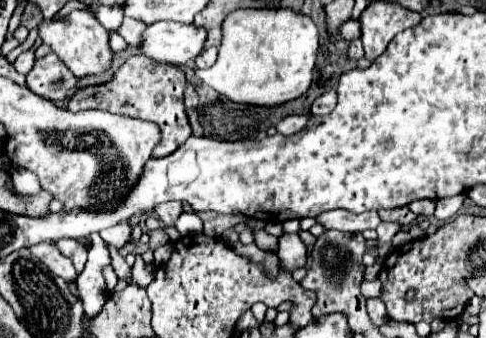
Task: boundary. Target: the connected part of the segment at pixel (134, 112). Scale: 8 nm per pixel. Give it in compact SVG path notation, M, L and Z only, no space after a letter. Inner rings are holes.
M129 56L125 60L125 64L119 66L119 70L115 72L115 76L109 82L79 88L71 96L69 108L71 110L99 108L99 110L107 110L111 114L157 122L163 138L161 138L161 144L155 148L153 156L155 158L167 156L173 150L177 150L191 136L191 126L189 126L189 118L185 112L185 104L183 104L185 84L187 84L187 80L179 66L157 66L155 62L147 62L147 58L143 58L143 56Z

